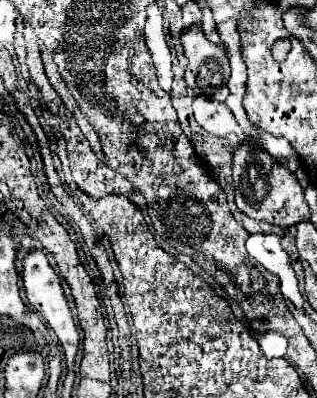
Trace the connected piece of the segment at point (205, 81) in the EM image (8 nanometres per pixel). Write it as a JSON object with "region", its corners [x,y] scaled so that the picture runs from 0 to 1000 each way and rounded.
{"region":[[[628,58],[603,63],[571,83],[577,128],[593,148],[584,209],[621,239],[653,249],[710,254],[722,239],[722,148],[716,138],[647,98]]]}

